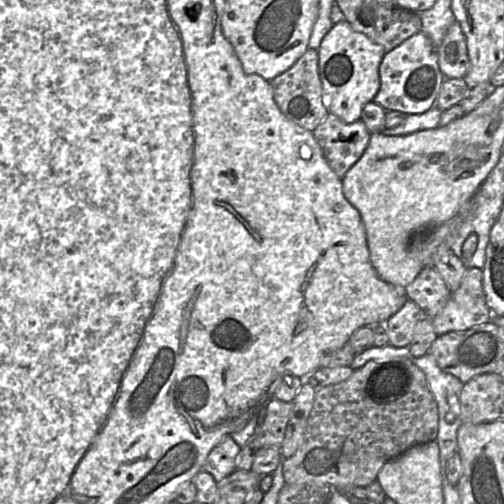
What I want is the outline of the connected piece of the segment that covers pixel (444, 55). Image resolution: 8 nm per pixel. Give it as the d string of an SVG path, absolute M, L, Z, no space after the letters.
M458 21L448 28L437 53L438 64L445 79L466 77L470 60L466 37Z

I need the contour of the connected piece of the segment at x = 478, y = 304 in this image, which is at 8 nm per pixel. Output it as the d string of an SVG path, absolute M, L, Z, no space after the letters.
M473 267L466 268L459 288L451 293L442 310L430 319L438 336L468 330L492 318L483 291L483 272Z

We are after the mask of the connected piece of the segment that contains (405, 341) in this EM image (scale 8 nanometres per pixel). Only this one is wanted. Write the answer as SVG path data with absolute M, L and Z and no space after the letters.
M412 301L406 303L386 322L388 344L394 347L409 346L414 336L416 324L425 317L422 310Z

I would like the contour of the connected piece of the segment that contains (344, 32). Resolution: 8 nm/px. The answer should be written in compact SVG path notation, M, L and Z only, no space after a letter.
M347 20L333 25L318 48L319 75L330 113L345 123L361 120L364 106L374 101L380 89L379 67L385 53L382 45L355 31Z

